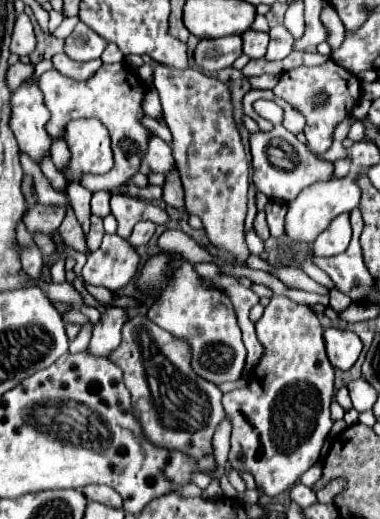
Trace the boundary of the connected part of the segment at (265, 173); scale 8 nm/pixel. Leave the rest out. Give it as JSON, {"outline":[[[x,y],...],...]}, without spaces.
{"outline":[[[277,125],[273,131],[253,133],[251,139],[251,155],[253,155],[253,183],[261,193],[275,201],[293,201],[303,187],[309,187],[317,181],[327,181],[333,177],[333,163],[315,159],[315,155],[301,143],[291,131]]]}

